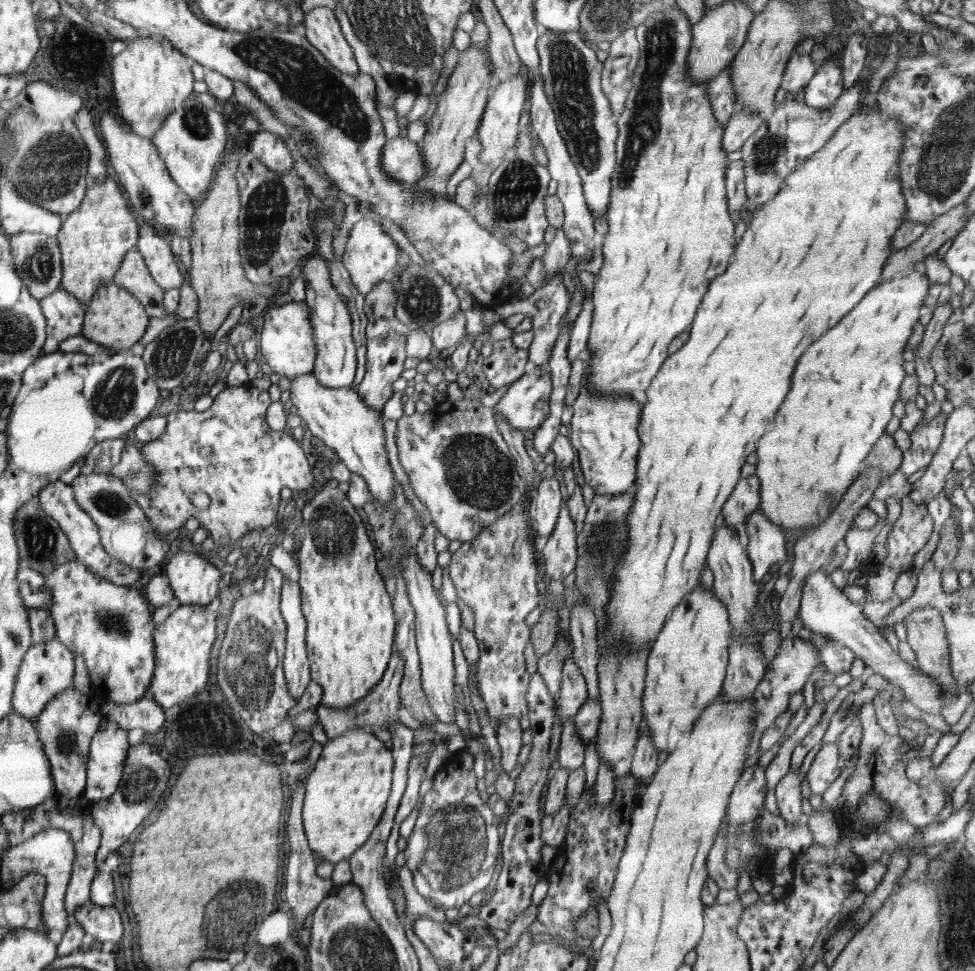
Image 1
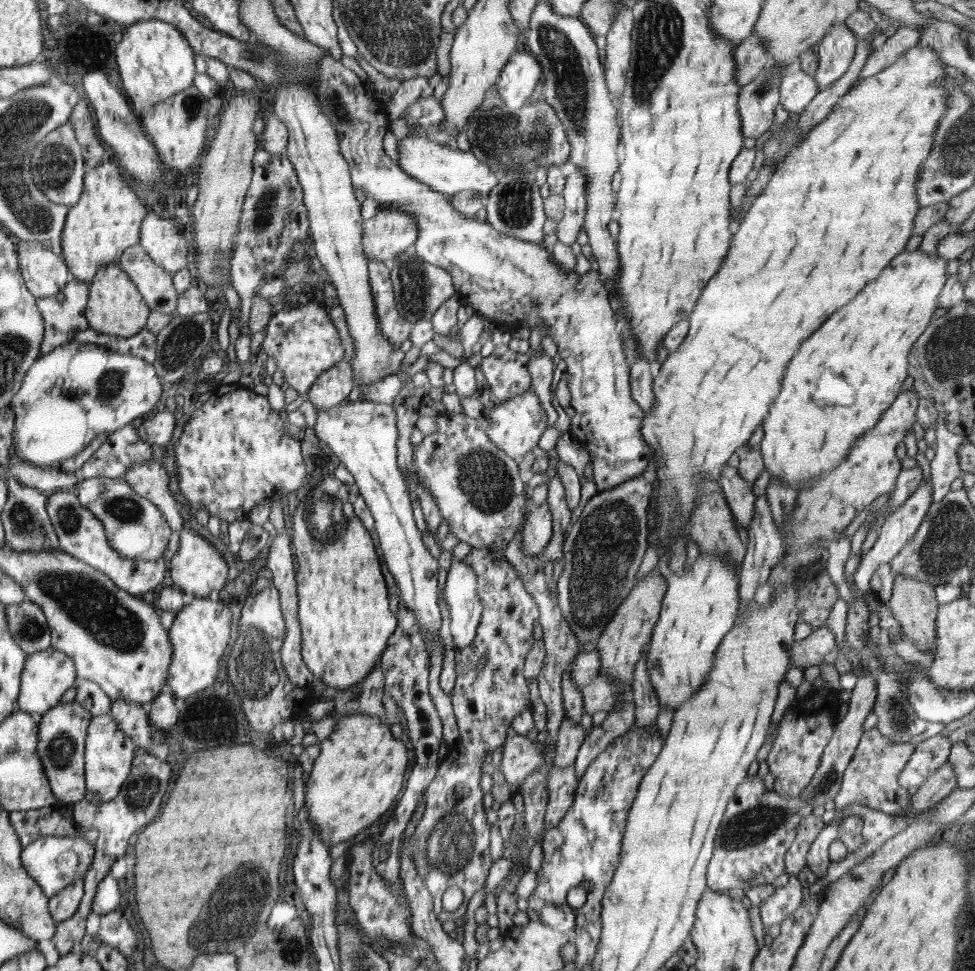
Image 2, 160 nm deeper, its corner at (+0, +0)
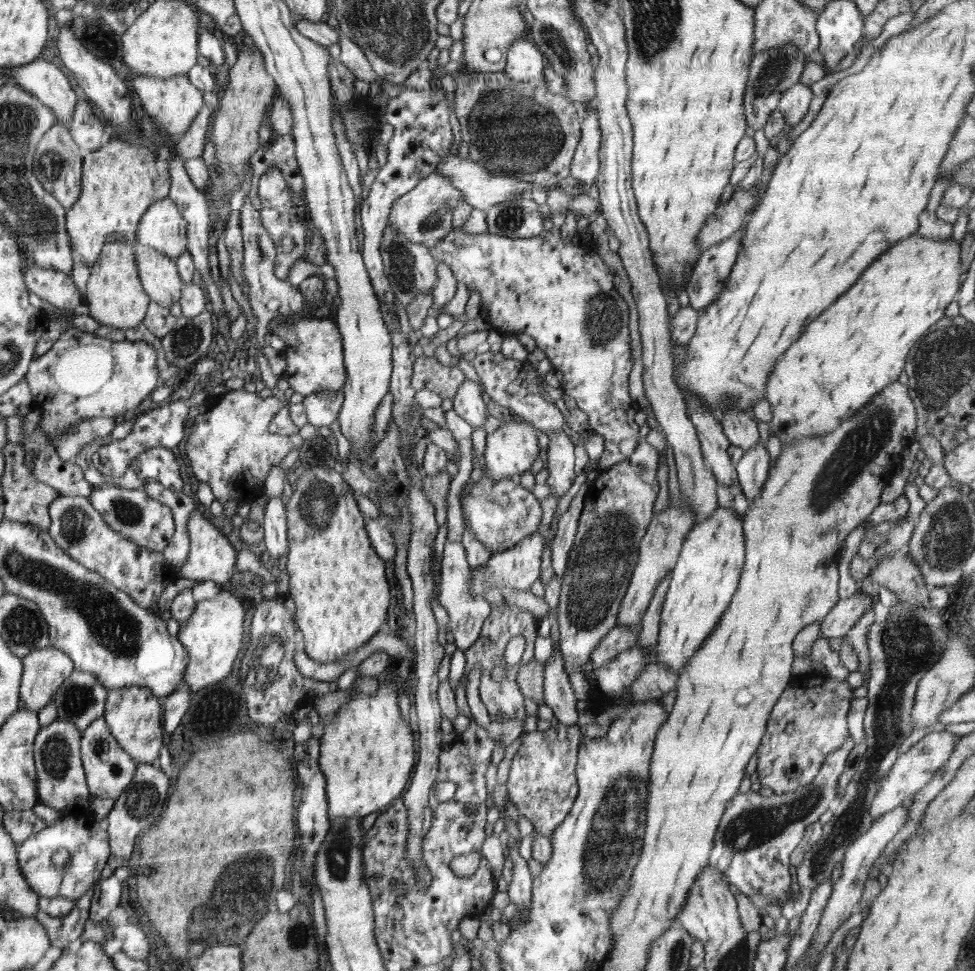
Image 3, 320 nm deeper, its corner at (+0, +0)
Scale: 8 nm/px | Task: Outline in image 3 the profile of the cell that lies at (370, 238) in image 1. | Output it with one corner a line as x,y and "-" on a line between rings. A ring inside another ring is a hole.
434,171
423,180
420,180
408,194
397,198
391,208
389,218
392,226
406,235
413,243
420,243
427,247
433,246
444,238
453,226
453,210
463,201
463,192
460,192
448,178
442,178

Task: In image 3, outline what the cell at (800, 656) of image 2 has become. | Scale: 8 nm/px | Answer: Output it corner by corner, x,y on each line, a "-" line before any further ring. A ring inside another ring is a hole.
867,593
861,595
852,595
847,599
839,601
831,608
831,611
823,618
819,634
824,638
837,638
837,636
846,636
848,631
856,624
857,620
869,608
874,609
872,597

